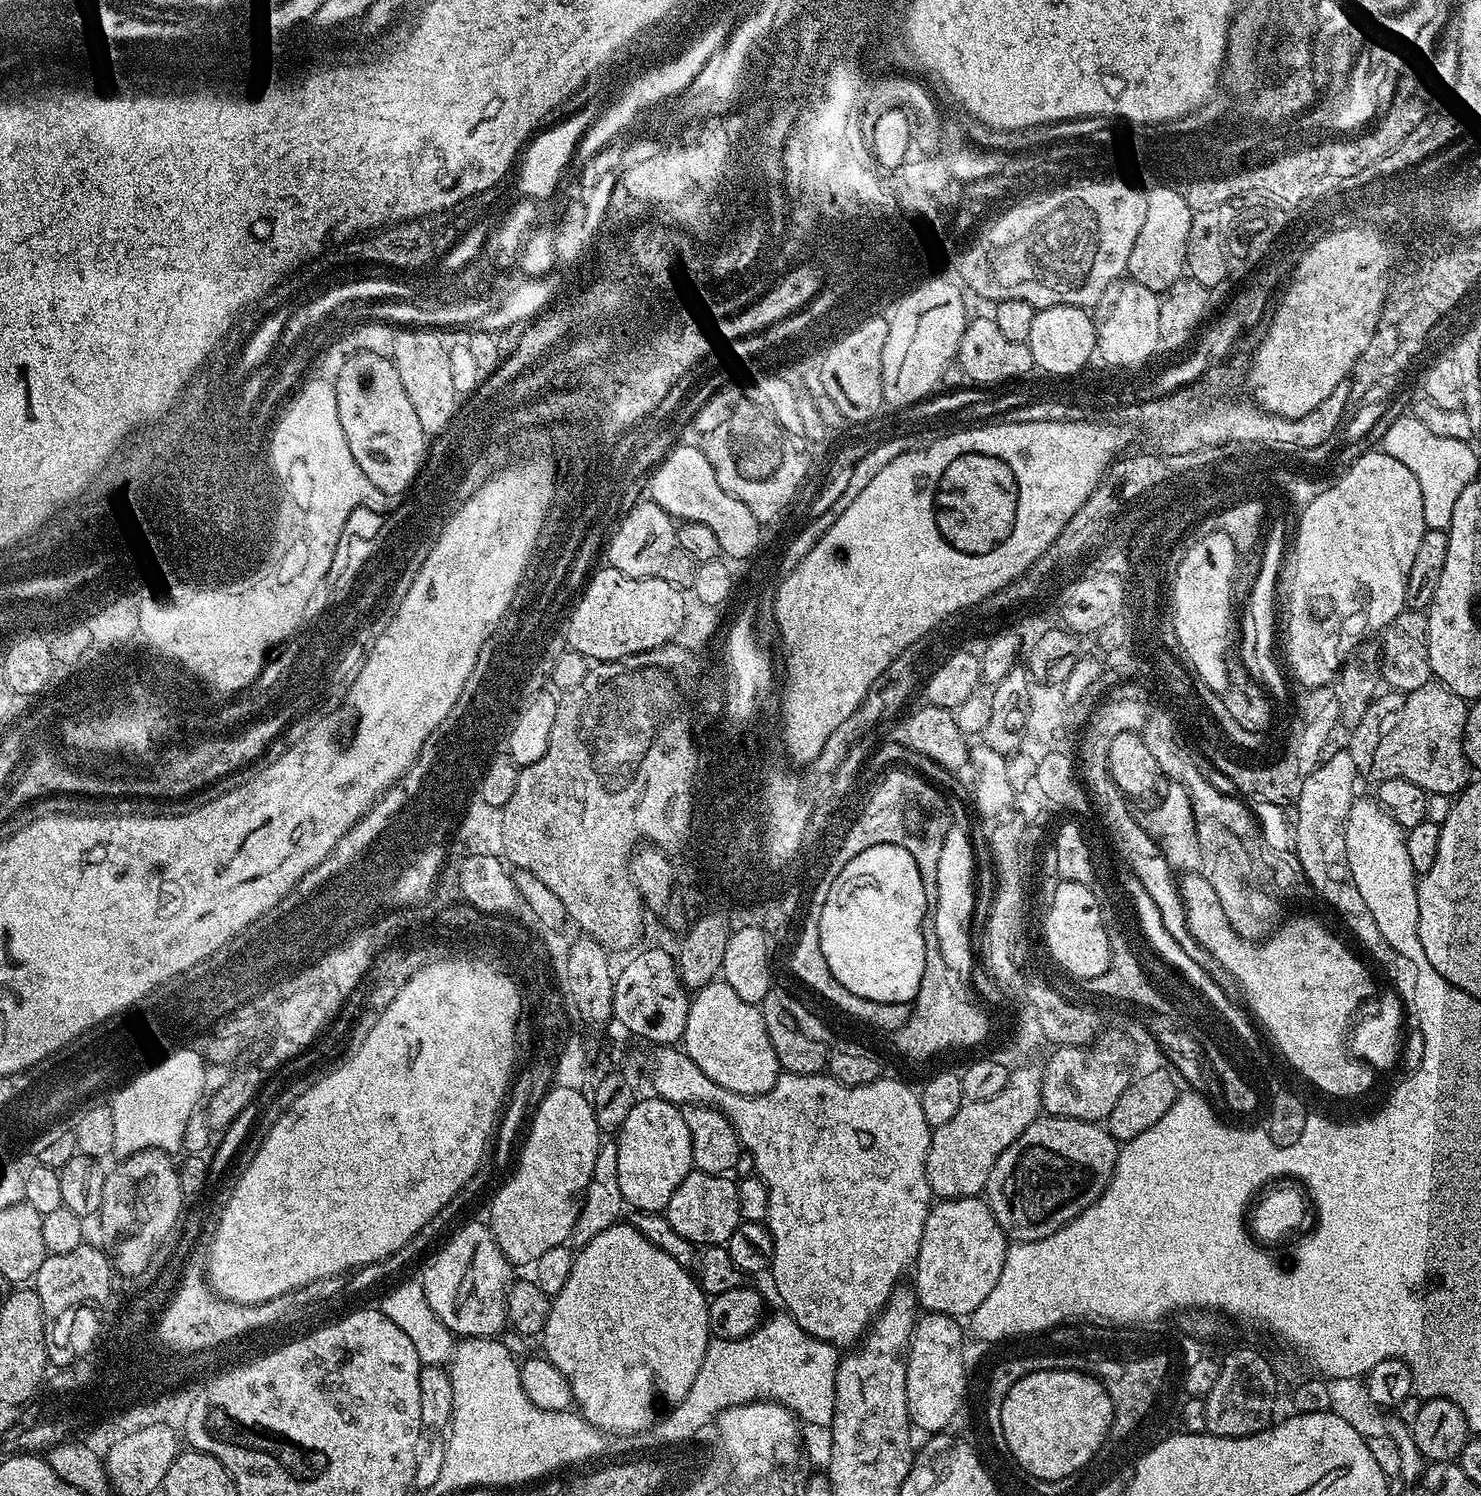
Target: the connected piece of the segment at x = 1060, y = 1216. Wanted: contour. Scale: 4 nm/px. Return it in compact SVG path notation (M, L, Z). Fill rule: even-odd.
M1041 1115L994 1162L984 1187L987 1206L1009 1241L1053 1236L1107 1190L1120 1149L1099 1123Z

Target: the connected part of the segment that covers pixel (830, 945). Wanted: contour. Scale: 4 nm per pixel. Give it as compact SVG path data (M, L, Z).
M897 842L872 846L866 849L858 858L846 863L842 874L838 874L837 880L829 883L827 888L829 893L825 905L822 906L821 922L818 926L818 934L822 942L822 954L826 958L826 966L830 966L830 974L850 990L850 994L858 994L858 998L870 998L874 1002L890 1002L891 1004L902 1004L914 998L920 989L922 974L926 966L926 946L924 945L924 922L928 914L928 889L926 879L921 865L916 865L916 860L912 857L912 852L908 848L903 848L903 843Z

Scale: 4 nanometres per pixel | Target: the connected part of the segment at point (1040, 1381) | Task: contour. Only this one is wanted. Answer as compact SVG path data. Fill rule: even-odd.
M1064 1366L1047 1368L1041 1372L1026 1374L1014 1386L1002 1402L1002 1433L1006 1446L1014 1458L1024 1464L1026 1474L1039 1480L1061 1480L1070 1474L1087 1469L1092 1459L1097 1459L1108 1436L1112 1420L1112 1404L1108 1391L1097 1377L1084 1372L1069 1371Z

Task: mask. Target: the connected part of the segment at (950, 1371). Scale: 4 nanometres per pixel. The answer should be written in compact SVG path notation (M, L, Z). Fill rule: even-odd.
M937 1312L921 1315L912 1331L906 1366L906 1402L909 1421L924 1434L947 1429L955 1418L953 1409L964 1392L964 1368L960 1368L963 1335L956 1317Z

